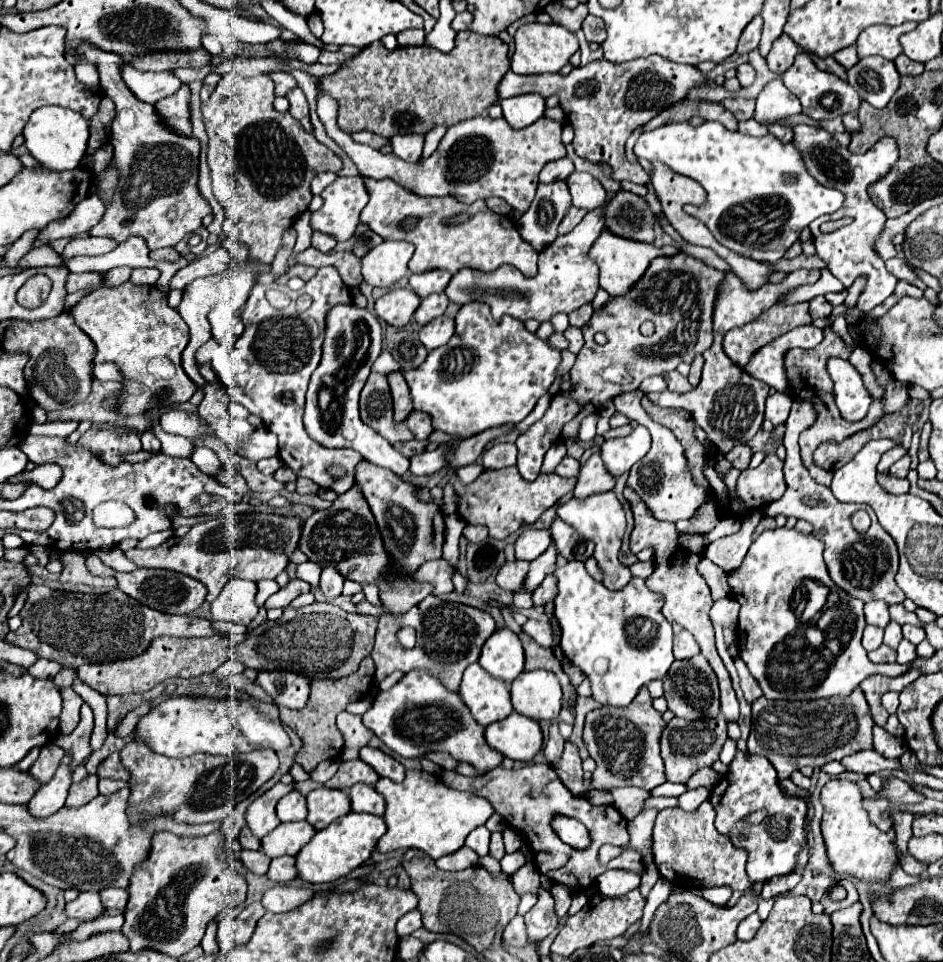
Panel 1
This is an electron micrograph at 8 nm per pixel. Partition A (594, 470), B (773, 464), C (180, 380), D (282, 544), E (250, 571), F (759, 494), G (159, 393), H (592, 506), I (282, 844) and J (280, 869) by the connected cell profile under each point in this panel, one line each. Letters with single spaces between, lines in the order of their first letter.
A
B F
C G
D E
H
I
J

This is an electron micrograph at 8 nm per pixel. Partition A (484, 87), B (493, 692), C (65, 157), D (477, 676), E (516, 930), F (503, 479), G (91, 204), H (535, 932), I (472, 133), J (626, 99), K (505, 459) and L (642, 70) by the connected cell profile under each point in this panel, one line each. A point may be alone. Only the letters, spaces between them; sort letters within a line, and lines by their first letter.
A
B D
C
E
F
G
H
I
J L
K

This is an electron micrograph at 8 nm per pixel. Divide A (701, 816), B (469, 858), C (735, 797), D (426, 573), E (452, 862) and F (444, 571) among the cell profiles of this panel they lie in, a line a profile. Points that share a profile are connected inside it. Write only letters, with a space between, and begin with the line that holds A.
A
B E
C
D F

